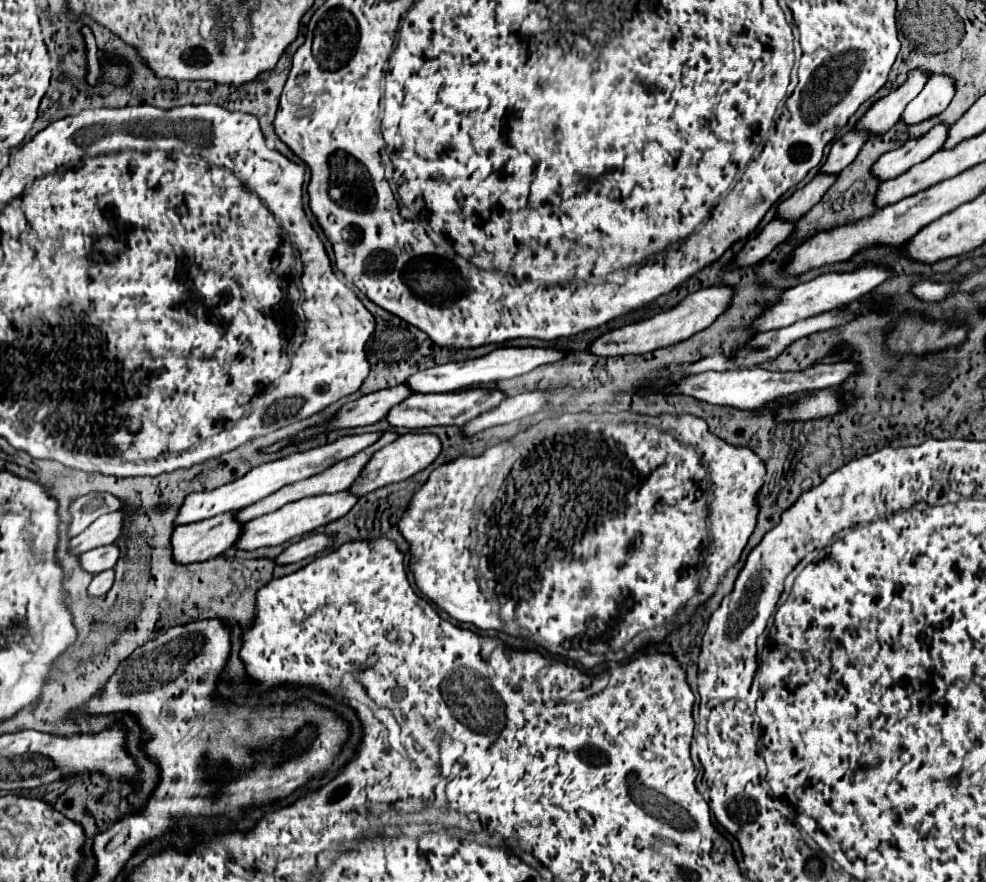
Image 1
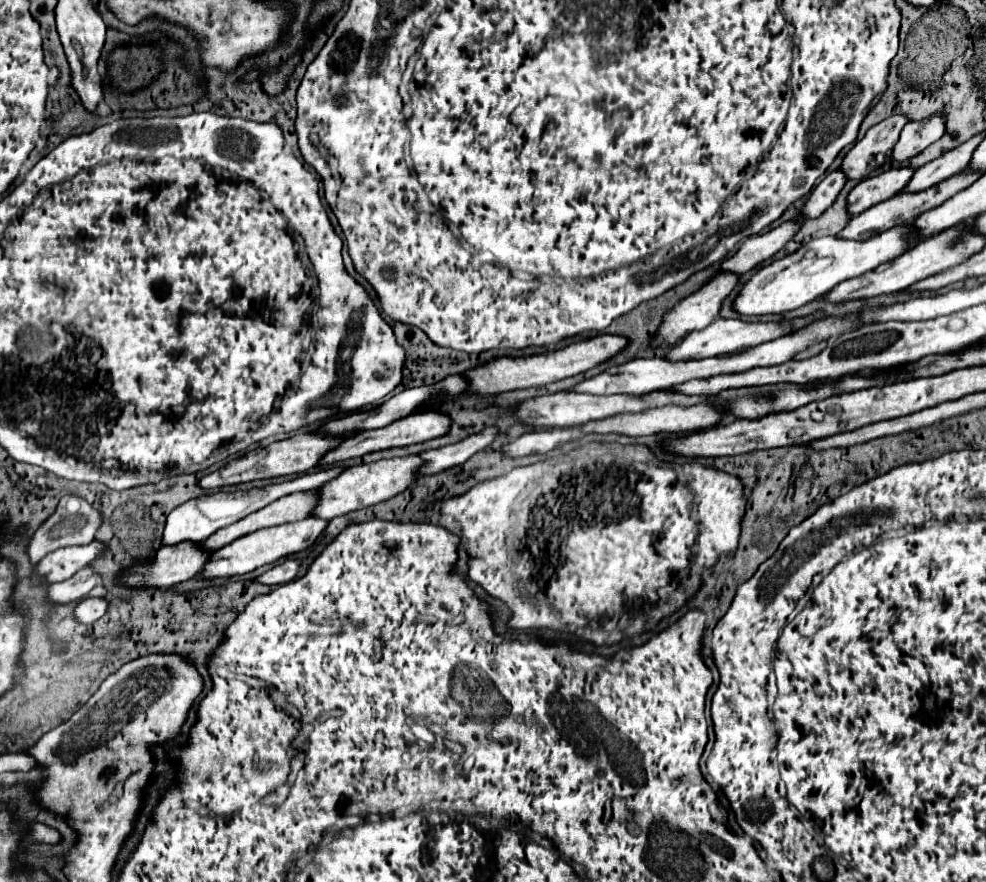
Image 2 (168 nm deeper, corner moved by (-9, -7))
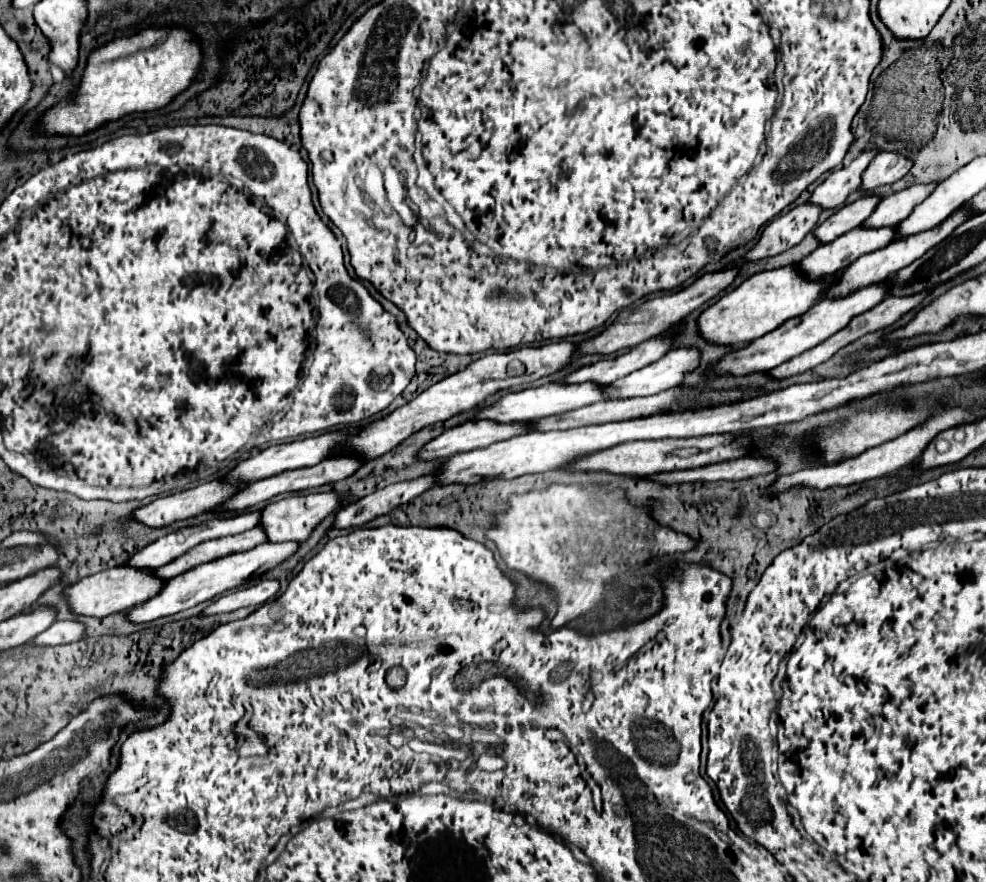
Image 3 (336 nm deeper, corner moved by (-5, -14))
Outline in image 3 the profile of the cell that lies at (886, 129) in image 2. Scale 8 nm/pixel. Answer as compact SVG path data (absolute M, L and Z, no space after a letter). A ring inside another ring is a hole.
M878 148L864 150L856 160L852 160L850 166L842 166L830 172L830 176L814 190L814 194L810 196L810 202L820 204L822 208L836 208L844 204L848 194L860 188L862 172L868 168L868 164L878 152L880 152Z

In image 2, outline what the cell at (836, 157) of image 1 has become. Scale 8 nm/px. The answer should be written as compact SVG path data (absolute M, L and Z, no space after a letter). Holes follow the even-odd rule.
M840 169L826 175L826 179L822 179L822 183L816 185L816 189L810 193L808 201L800 209L802 217L798 217L798 223L806 221L806 219L818 219L836 201L844 183L846 183L846 177L842 175Z

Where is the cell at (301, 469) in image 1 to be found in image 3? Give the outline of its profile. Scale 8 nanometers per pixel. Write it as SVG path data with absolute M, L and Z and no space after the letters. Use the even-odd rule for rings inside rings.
M244 510L242 514L238 516L232 516L232 518L214 518L210 522L204 522L204 524L198 524L198 526L186 526L186 528L180 528L180 530L174 530L162 538L158 538L156 542L148 544L146 548L142 548L134 558L130 558L130 566L140 566L140 568L160 568L172 560L176 560L178 556L182 556L184 552L192 550L194 546L198 546L200 542L206 542L206 540L212 540L212 538L222 538L222 536L232 536L232 534L238 534L238 532L244 532L244 530L250 530L254 528L254 524L260 522L260 516L262 516L262 510Z

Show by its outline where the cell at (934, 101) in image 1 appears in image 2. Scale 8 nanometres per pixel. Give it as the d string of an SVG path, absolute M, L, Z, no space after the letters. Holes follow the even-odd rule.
M930 117L924 121L910 121L904 125L898 143L892 149L892 161L908 161L922 153L930 143L944 135L944 117Z

